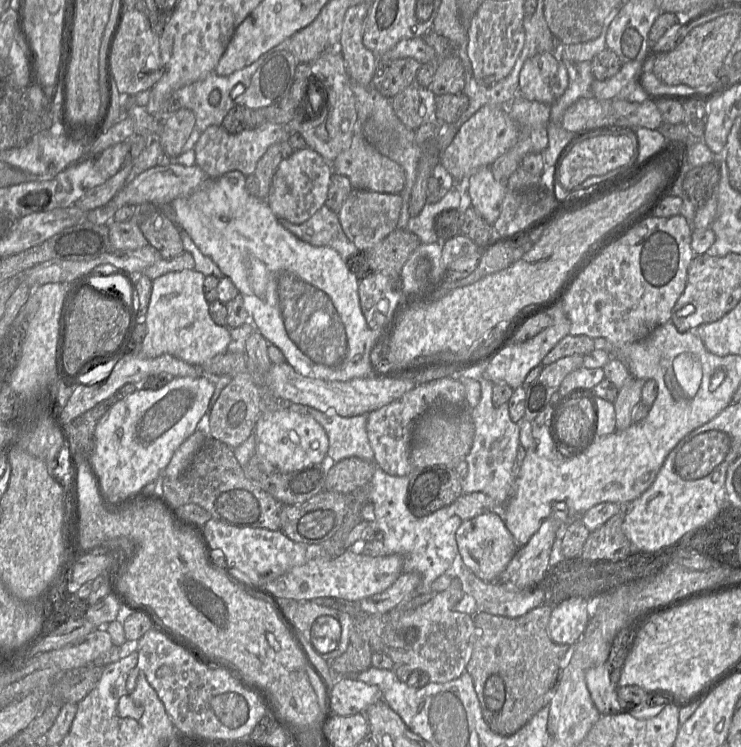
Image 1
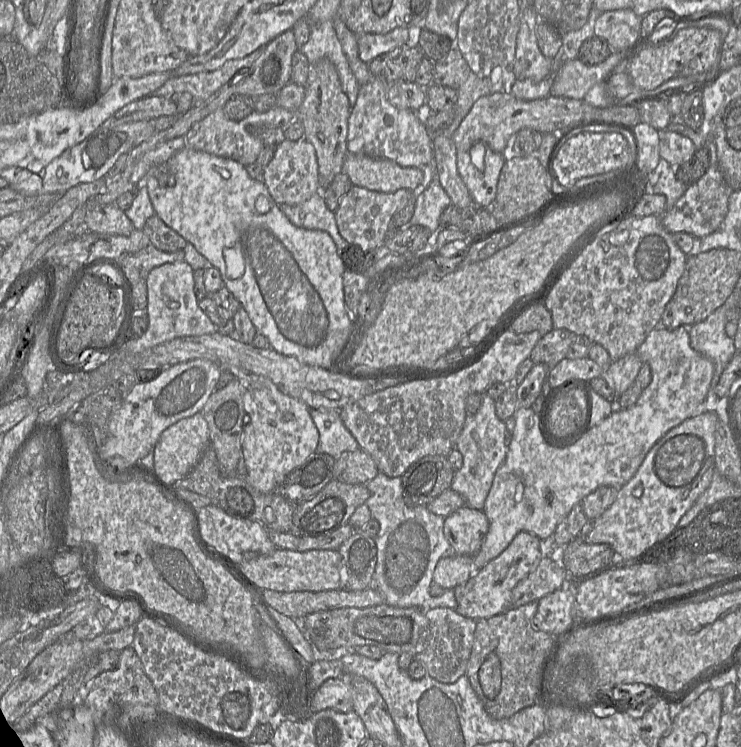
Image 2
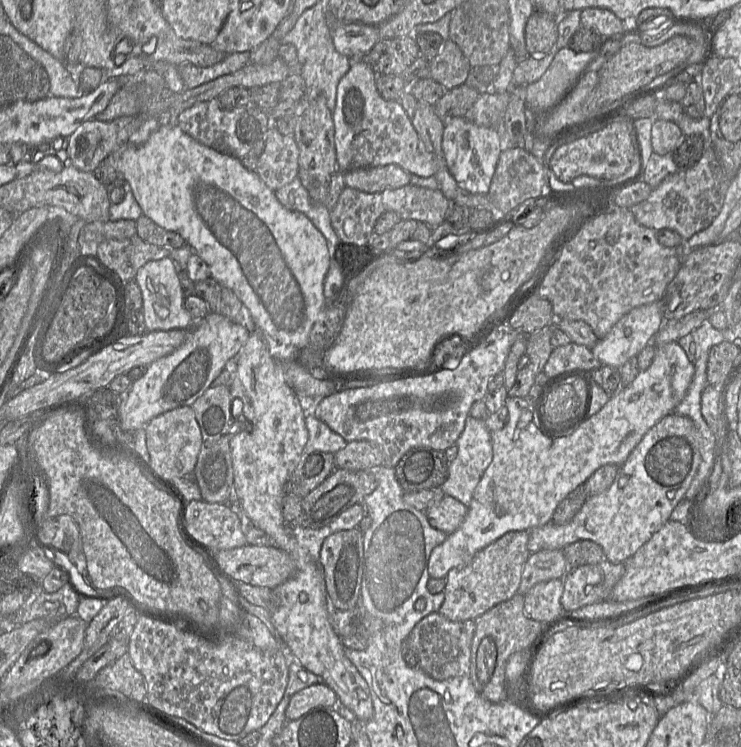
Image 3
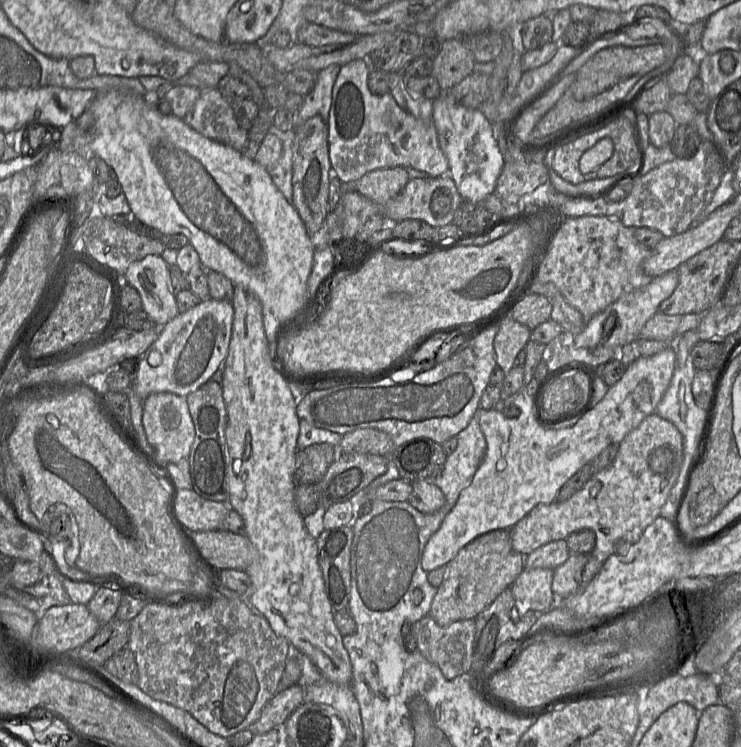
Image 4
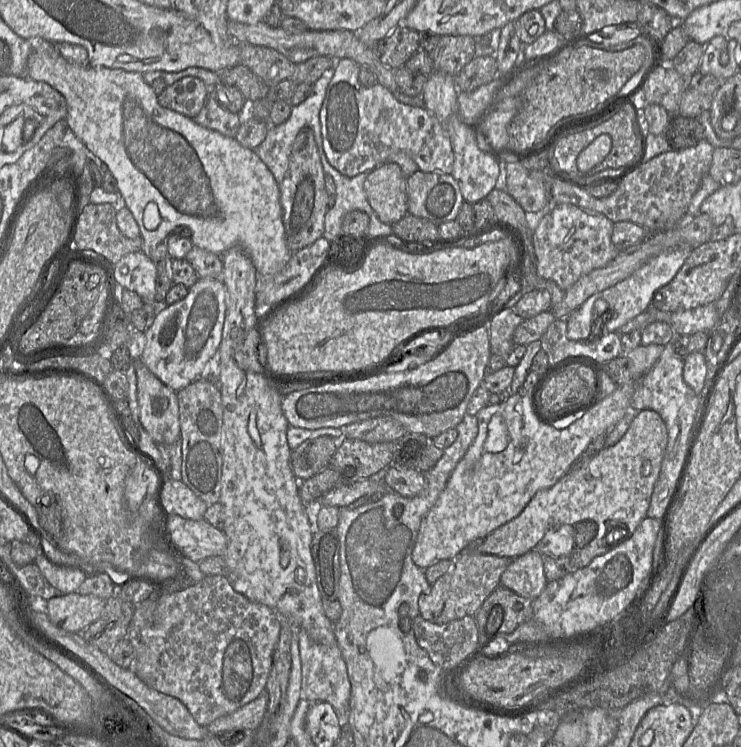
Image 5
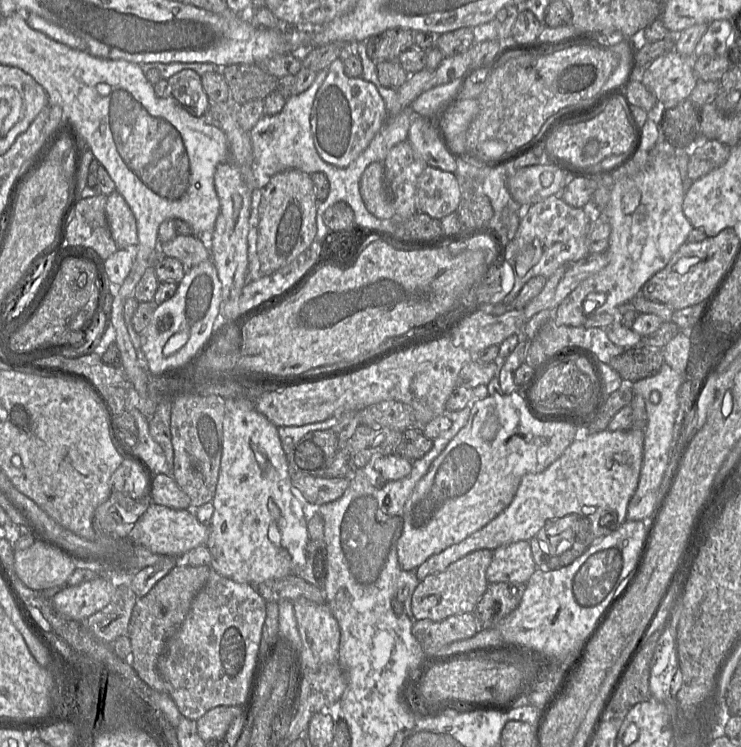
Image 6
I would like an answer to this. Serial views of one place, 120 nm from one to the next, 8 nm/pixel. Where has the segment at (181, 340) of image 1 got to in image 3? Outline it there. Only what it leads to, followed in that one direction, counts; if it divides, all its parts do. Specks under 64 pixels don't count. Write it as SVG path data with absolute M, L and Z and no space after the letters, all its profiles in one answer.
M170 257L147 262L138 270L134 281L141 291L147 332L185 330L191 325L193 318L184 307L185 297L178 278L178 268Z

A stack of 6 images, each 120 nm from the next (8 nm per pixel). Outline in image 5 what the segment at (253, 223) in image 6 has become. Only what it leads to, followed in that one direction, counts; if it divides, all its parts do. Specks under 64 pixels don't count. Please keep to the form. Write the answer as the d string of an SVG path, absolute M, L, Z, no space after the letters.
M310 128L302 129L295 139L289 167L283 181L279 183L279 191L287 246L291 252L306 248L322 237L325 215L328 210L325 171L314 132Z

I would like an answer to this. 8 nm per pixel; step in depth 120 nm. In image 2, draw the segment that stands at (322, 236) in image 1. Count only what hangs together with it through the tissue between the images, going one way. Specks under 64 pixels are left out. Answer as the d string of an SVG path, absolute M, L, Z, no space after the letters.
M316 193L309 200L297 205L278 205L292 224L297 227L325 231L334 241L338 254L346 250L349 243L340 235L335 214L324 200L322 193Z

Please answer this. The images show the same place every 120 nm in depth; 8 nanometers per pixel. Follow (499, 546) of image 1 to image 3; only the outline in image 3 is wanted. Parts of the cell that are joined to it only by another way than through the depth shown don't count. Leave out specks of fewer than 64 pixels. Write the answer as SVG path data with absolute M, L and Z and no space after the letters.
M444 495L441 501L425 511L425 515L432 527L451 534L460 527L467 512L466 505L453 497Z

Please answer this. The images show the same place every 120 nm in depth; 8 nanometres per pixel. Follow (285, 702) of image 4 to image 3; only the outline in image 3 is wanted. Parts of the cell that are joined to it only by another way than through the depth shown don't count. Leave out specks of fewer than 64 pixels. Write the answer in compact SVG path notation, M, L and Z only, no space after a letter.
M320 682L295 693L285 710L287 721L298 719L310 710L318 707L337 707L339 700L336 693Z

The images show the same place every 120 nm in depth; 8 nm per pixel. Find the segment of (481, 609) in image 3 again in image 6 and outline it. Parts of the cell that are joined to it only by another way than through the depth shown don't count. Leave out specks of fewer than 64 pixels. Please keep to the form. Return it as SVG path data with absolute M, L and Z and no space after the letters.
M480 549L450 564L444 571L425 577L416 587L411 610L416 621L442 621L454 615L473 613L477 603L488 587L486 570L491 563L493 551Z

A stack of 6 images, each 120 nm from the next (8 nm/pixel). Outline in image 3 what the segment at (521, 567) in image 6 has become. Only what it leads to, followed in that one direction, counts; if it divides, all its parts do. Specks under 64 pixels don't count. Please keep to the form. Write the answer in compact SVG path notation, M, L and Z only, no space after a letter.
M552 579L534 585L524 595L526 615L545 627L558 622L567 614L561 605L563 589L562 579Z

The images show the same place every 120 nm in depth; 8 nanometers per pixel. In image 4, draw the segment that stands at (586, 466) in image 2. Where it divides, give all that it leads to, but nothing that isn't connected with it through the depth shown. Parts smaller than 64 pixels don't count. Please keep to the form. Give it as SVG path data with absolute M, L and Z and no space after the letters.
M669 346L655 355L640 356L626 367L621 379L609 388L601 401L588 408L574 425L564 428L544 426L536 414L533 395L524 393L522 389L504 399L504 403L514 403L518 408L518 415L515 417L507 417L494 408L489 410L478 408L474 416L486 441L484 458L469 486L461 491L456 504L425 545L421 560L422 568L428 573L446 566L461 548L478 536L493 530L511 529L535 506L555 501L560 489L586 462L595 458L610 444L619 444L645 417L655 413L671 382L674 369L675 353Z

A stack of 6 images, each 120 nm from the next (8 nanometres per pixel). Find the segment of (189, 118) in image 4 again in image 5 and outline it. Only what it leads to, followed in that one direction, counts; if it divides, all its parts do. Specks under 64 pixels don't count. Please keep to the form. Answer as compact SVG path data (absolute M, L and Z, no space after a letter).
M208 89L208 99L193 120L203 127L215 130L227 137L235 138L242 118L243 115L232 113L220 105L214 97L210 97Z

